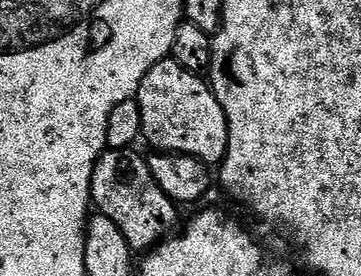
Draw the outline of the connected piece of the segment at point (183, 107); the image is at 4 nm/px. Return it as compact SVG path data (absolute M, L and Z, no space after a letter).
M170 57L163 59L142 77L135 100L142 109L143 142L148 142L153 152L189 155L209 165L223 163L228 152L226 113L201 76L182 69Z

